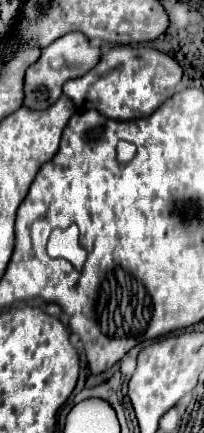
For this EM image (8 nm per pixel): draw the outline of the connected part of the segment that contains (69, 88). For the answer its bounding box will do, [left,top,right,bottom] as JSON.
[63,46,181,120]

